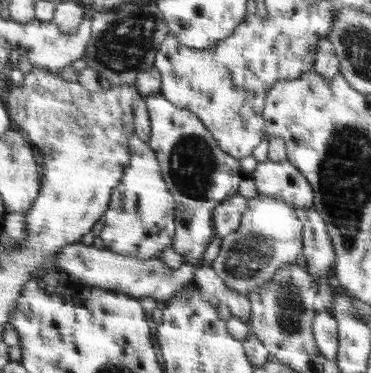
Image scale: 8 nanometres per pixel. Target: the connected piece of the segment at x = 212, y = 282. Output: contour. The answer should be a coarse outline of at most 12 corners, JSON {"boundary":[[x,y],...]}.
{"boundary":[[145,97],[175,201],[174,252],[208,296],[250,324],[247,296],[205,250],[215,207],[238,192],[240,160],[188,108]]}

